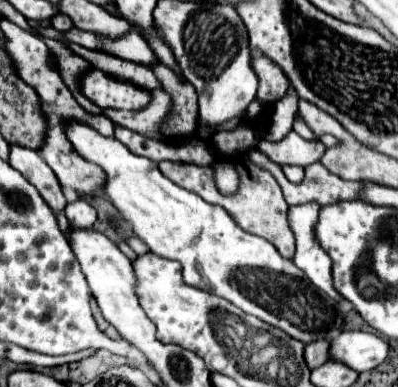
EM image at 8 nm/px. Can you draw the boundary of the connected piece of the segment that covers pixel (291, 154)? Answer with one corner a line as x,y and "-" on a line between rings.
290,131
282,141
266,141
260,139
256,143
256,149
270,157
270,161
278,163
280,167
284,165
312,165
316,161
320,161
320,157
324,155
326,147
320,141
306,141
302,139
296,131

